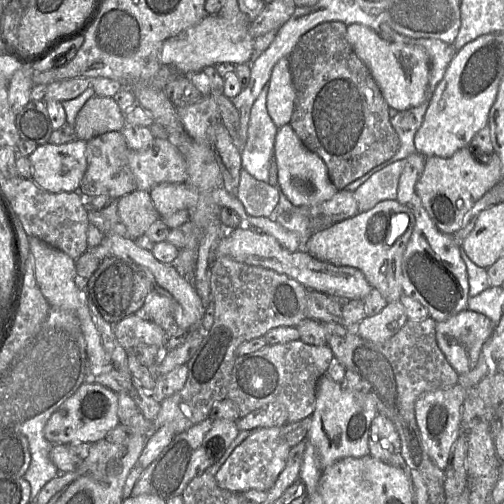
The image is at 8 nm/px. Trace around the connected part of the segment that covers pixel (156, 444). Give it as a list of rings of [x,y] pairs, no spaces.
[[[168,426],[155,430],[154,434],[148,439],[136,465],[126,479],[122,493],[123,500],[131,496],[132,490],[143,471],[170,444],[174,436],[174,433]]]

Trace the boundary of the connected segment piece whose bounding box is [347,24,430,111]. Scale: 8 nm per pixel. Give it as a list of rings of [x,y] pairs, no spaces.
[[[361,24],[347,26],[347,39],[356,55],[368,67],[389,107],[404,111],[425,101],[430,76],[430,58],[423,47],[388,42],[373,29]]]

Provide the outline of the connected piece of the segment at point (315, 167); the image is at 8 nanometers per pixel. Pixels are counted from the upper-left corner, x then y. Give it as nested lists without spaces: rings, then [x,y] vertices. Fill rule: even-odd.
[[[289,124],[277,130],[274,142],[277,181],[282,193],[296,207],[310,207],[331,199],[338,189],[331,182],[323,160],[308,150]]]

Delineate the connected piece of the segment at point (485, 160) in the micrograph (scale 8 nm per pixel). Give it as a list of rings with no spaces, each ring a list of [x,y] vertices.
[[[470,145],[459,149],[449,158],[426,157],[415,191],[436,227],[447,235],[453,235],[461,228],[471,207],[501,181],[503,177],[499,156],[496,153],[478,154]]]

